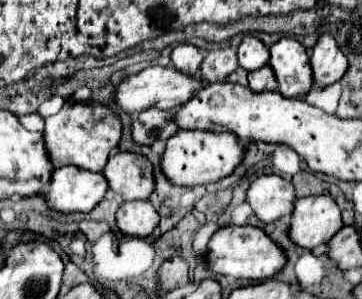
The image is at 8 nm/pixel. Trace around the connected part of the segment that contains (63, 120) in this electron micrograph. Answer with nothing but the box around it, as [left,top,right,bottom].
[44,103,120,171]

